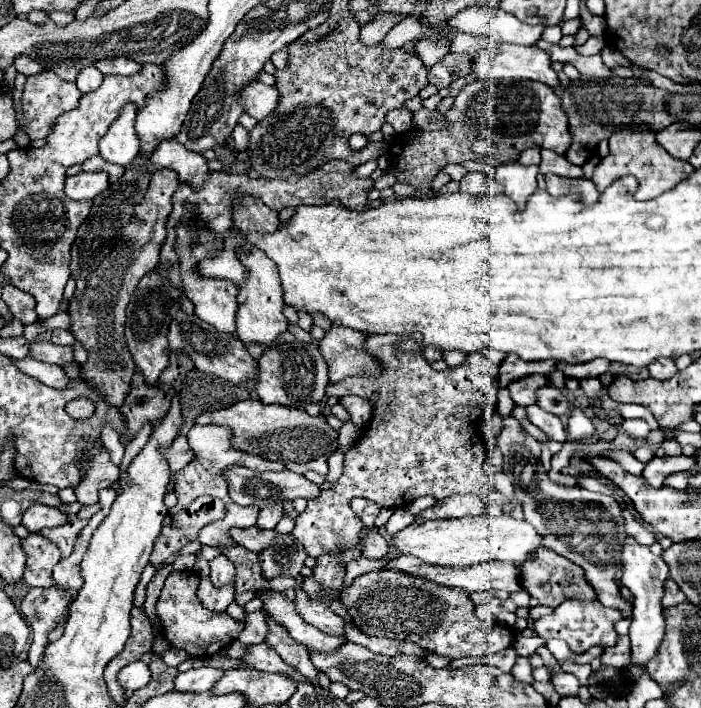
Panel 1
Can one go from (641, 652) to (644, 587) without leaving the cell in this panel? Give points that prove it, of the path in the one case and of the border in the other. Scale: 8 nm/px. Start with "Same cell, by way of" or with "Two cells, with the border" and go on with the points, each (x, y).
Same cell, by way of (644, 627)

